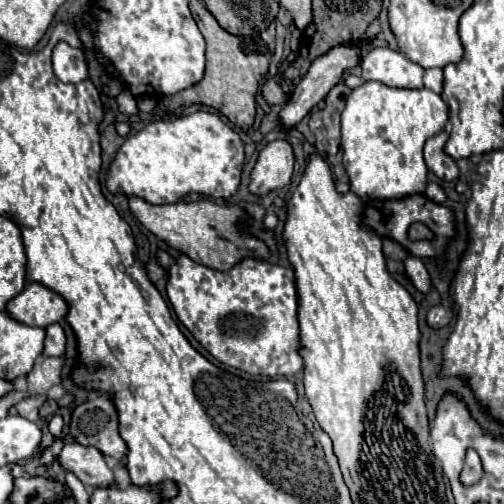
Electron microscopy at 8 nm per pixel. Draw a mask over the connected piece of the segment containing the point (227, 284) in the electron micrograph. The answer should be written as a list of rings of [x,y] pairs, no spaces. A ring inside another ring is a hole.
[[[164,251],[158,253],[158,261],[162,267],[168,269],[166,293],[176,311],[176,317],[220,363],[242,369],[250,375],[260,373],[264,377],[290,377],[302,369],[304,361],[300,361],[300,355],[296,353],[298,297],[292,269],[246,257],[228,271],[214,271],[194,263],[188,255],[182,255],[180,259],[172,261],[172,257]]]

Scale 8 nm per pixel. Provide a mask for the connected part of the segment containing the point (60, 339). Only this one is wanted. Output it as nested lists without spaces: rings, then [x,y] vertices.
[[[52,323],[46,327],[46,341],[44,341],[44,355],[58,357],[66,351],[66,333],[60,323]]]

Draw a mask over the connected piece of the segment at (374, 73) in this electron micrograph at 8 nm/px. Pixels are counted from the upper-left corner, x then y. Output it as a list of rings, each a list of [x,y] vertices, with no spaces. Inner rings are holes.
[[[376,47],[360,63],[362,79],[380,81],[398,89],[422,89],[424,69],[398,51]]]

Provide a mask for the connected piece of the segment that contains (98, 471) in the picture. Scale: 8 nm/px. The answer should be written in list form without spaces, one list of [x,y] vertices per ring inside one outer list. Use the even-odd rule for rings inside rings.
[[[66,443],[58,455],[58,463],[64,471],[74,473],[84,485],[92,487],[116,487],[114,473],[106,465],[104,455],[96,447]]]

